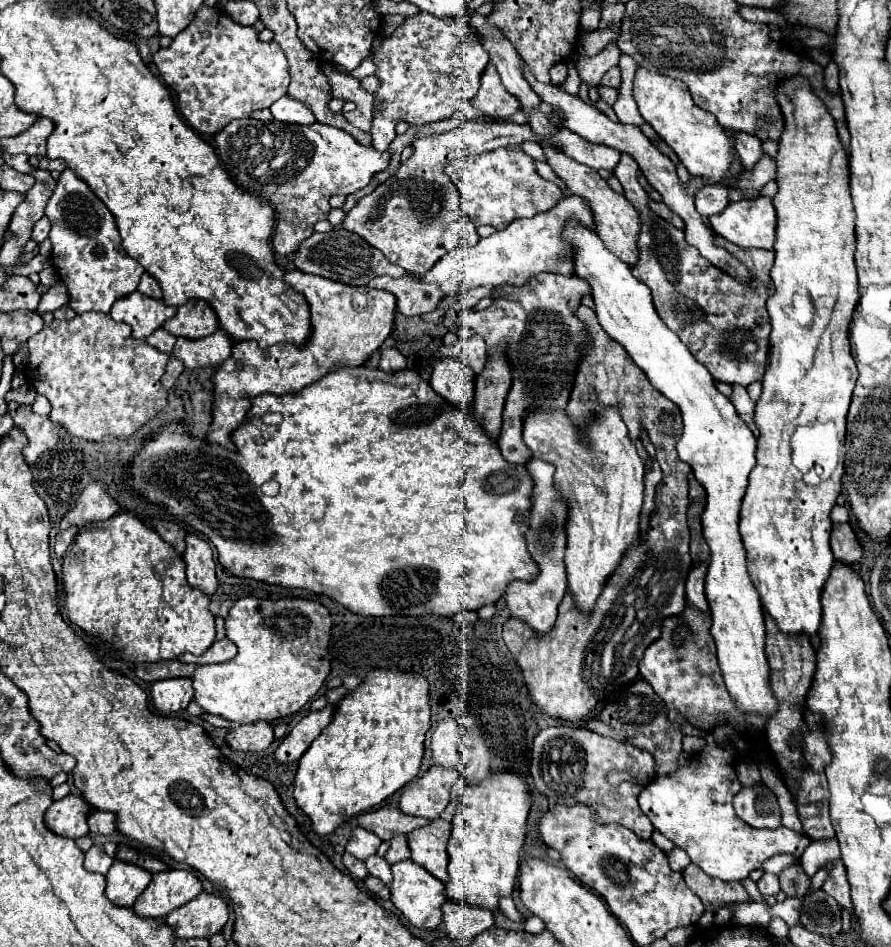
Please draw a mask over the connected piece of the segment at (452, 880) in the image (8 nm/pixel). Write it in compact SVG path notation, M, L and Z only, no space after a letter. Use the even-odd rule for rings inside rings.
M509 772L489 776L479 786L465 786L449 838L449 880L445 892L451 900L497 910L499 900L511 896L517 880L519 850L525 842L525 822L531 808L527 784Z

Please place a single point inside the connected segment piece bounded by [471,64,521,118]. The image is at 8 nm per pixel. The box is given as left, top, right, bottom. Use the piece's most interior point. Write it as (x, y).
(493, 99)

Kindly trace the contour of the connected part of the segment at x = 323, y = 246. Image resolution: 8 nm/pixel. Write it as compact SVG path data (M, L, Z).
M333 230L327 234L313 234L311 238L307 238L295 252L295 266L303 272L309 274L317 274L323 278L331 278L335 282L343 282L343 284L351 284L351 286L365 286L371 278L375 276L393 276L393 278L401 278L407 276L409 272L403 270L397 264L391 264L381 250L373 248L371 244L367 244L361 236L347 232L347 230Z

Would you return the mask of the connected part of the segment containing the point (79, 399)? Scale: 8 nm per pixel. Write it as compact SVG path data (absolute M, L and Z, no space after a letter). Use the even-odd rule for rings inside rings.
M85 312L73 320L54 319L27 344L27 382L49 398L53 406L49 418L83 440L101 440L105 436L127 440L167 406L167 390L159 378L165 372L169 354L135 340L131 328L115 322L109 314Z

